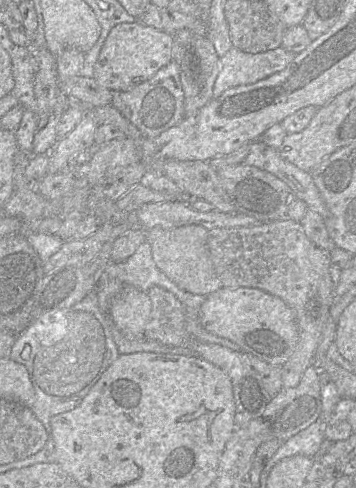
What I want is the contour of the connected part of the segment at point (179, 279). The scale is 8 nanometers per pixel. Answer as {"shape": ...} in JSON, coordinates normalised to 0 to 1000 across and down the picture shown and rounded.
{"shape":[[[528,461],[483,469],[433,465],[399,471],[424,504],[427,529],[441,549],[503,590],[559,605],[587,605],[624,590],[584,516],[579,467],[562,461]]]}

